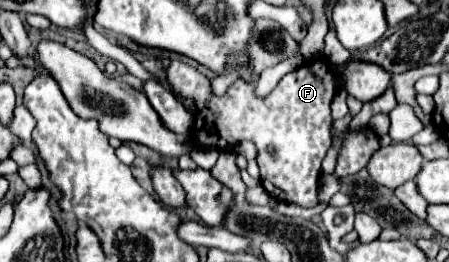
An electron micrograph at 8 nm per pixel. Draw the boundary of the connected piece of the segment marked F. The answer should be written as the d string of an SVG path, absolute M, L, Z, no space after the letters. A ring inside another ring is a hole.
M172 60L168 68L168 82L174 86L176 94L194 98L198 104L198 114L192 126L194 142L198 142L196 146L225 150L244 140L254 142L258 150L256 160L260 166L261 183L266 192L278 202L294 202L312 208L318 204L316 190L320 182L320 164L332 146L330 102L338 90L334 68L330 68L330 76L328 68L320 68L326 64L326 60L314 60L310 66L296 68L286 74L264 100L254 96L254 84L242 80L236 80L222 98L216 98L210 90L210 80L178 60ZM296 120L302 120L302 128ZM268 146L276 148L276 156L268 154ZM288 158L290 166L286 166Z

